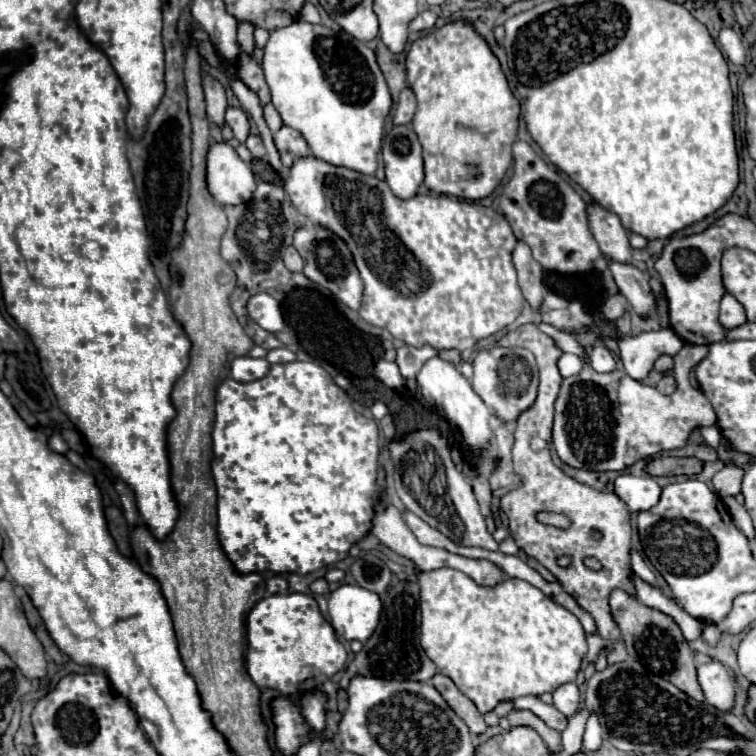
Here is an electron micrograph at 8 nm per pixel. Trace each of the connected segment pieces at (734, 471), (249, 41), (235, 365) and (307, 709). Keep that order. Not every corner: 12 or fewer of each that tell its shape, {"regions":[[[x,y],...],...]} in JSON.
{"regions":[[[726,466],[712,480],[720,498],[736,496],[744,472]],[[240,20],[238,44],[244,52],[254,50],[254,26],[248,20]],[[240,356],[230,366],[232,378],[244,384],[264,378],[266,358]],[[324,694],[302,696],[302,714],[318,732],[324,722]]]}

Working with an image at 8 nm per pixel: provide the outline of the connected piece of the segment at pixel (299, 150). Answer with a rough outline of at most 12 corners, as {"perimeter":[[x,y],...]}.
{"perimeter":[[290,126],[274,134],[280,160],[290,168],[310,154],[304,136]]}

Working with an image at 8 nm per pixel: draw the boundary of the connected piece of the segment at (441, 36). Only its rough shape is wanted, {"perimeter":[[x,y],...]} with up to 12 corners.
{"perimeter":[[468,20],[412,42],[424,184],[480,200],[520,102]]}

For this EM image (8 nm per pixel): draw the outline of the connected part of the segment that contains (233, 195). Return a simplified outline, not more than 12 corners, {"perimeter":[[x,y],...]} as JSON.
{"perimeter":[[228,142],[210,146],[206,182],[218,204],[244,204],[250,164]]}

